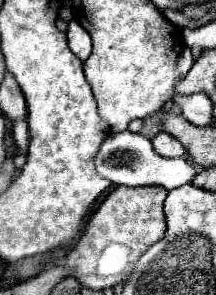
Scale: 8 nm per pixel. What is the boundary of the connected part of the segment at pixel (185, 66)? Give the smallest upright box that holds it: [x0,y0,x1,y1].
[176,48,194,78]

